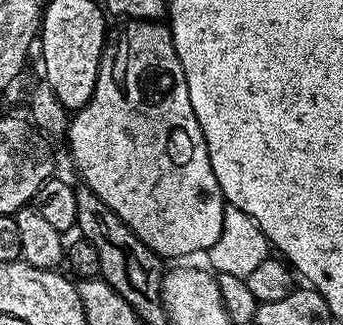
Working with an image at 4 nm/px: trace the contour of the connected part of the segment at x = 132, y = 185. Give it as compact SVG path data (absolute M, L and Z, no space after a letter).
M130 19L118 34L111 36L102 51L102 62L98 68L96 87L92 91L92 99L86 106L77 110L70 118L68 141L70 137L70 157L82 176L82 181L89 192L98 196L111 211L118 216L140 238L153 253L163 259L169 257L190 257L193 253L205 254L212 248L220 237L221 228L224 226L224 213L228 204L220 191L220 183L212 171L212 163L208 159L208 147L204 135L200 131L200 123L192 111L192 99L188 99L188 83L184 79L184 67L180 67L180 59L176 55L174 37L169 28L158 21L140 21Z

